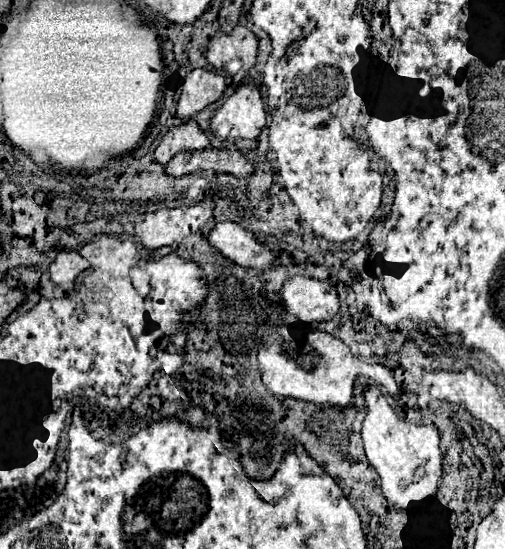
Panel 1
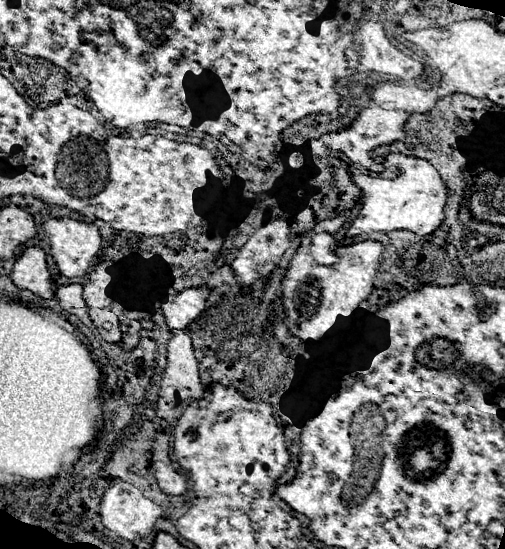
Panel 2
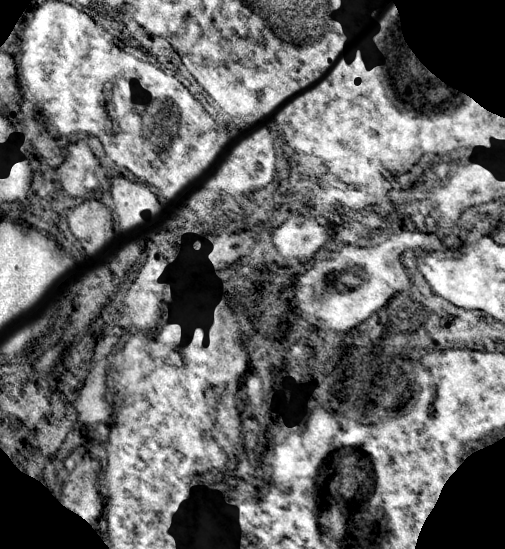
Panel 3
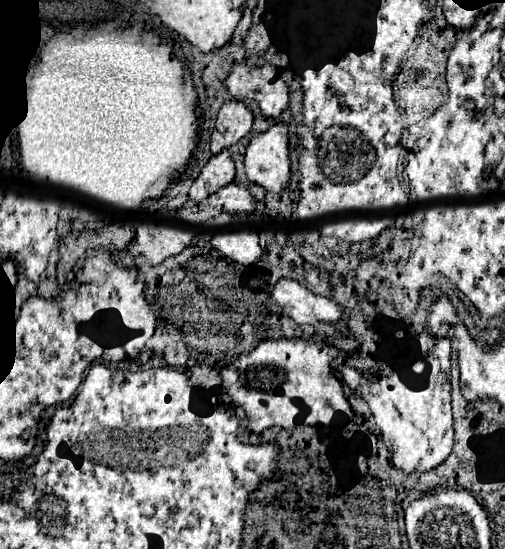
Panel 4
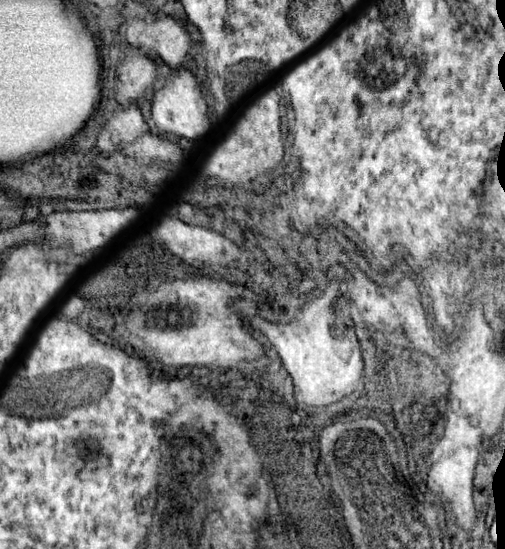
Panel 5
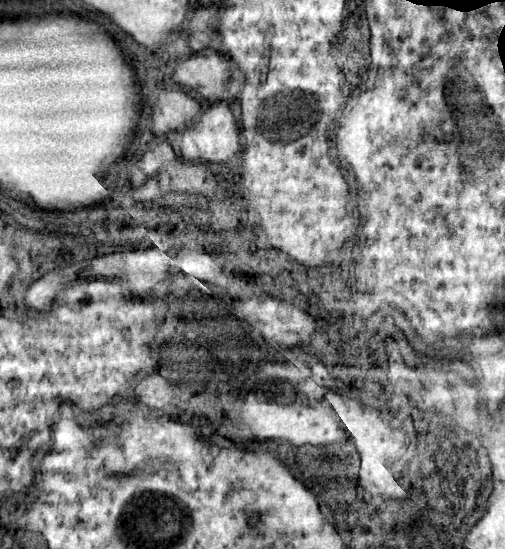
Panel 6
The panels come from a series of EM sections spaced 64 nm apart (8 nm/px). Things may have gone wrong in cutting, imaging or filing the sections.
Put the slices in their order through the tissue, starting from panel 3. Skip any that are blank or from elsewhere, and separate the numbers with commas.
3, 1, 6, 2, 5, 4

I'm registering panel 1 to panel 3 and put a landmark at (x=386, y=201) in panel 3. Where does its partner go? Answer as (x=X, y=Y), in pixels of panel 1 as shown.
(x=402, y=343)

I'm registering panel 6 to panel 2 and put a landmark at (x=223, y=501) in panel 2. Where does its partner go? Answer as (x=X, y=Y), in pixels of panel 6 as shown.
(x=35, y=352)

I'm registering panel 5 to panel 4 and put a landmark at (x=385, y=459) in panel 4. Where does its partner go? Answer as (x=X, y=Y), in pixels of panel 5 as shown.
(x=291, y=385)

